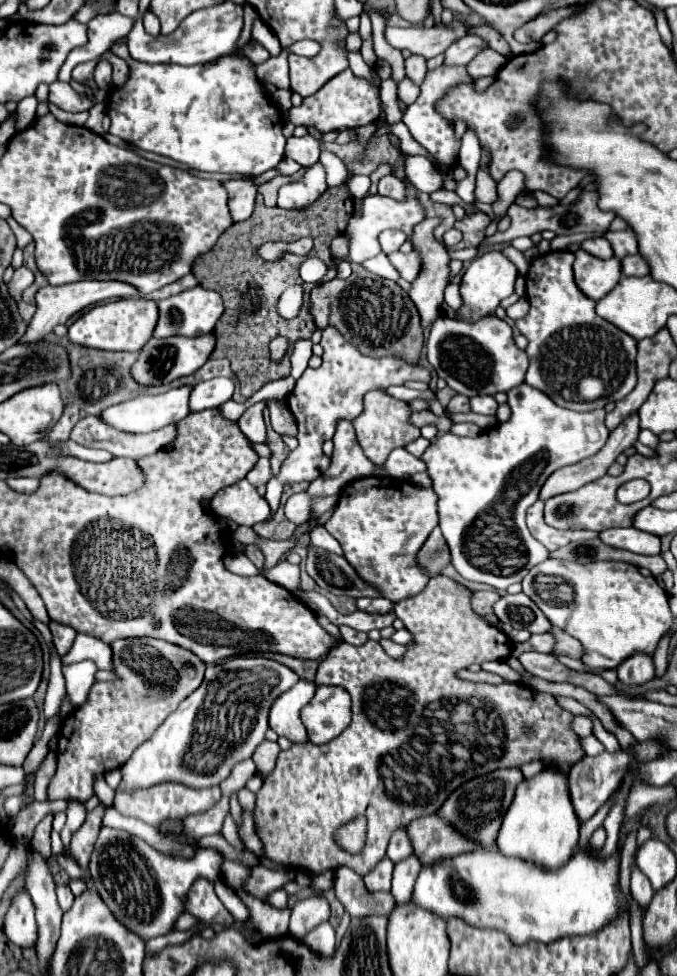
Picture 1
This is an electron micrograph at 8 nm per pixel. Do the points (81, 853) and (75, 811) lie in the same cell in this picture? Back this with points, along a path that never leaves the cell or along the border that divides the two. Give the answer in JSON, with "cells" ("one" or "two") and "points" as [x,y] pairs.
{"cells":"two","points":[[71,857],[69,847],[72,836],[76,833],[76,830],[79,830],[80,826],[82,826],[82,824],[84,823],[87,813]]}

